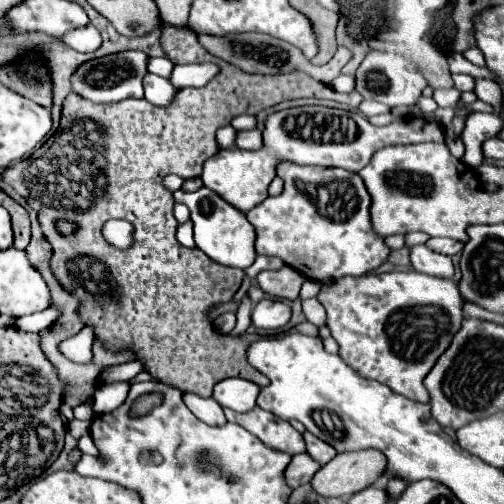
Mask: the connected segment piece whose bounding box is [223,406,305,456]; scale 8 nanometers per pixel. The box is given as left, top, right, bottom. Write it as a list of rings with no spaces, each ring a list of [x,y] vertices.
[[[259,406],[247,414],[239,414],[229,408],[223,408],[223,410],[225,410],[225,416],[229,422],[243,426],[253,436],[257,436],[263,444],[267,444],[269,448],[287,452],[291,456],[305,452],[303,436],[289,422],[277,418],[275,414],[261,410]]]

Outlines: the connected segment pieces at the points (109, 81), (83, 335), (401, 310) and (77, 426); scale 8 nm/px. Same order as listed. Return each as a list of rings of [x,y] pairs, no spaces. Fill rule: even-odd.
[[[127,50],[85,62],[71,78],[73,90],[97,104],[119,102],[125,98],[143,98],[143,76],[147,74],[147,58],[149,56],[141,50]]]
[[[85,326],[77,336],[61,342],[61,352],[77,362],[77,364],[87,364],[91,362],[93,354],[91,354],[91,344],[93,344],[93,338],[95,338],[95,332],[91,326]]]
[[[419,272],[367,274],[361,278],[341,278],[331,284],[321,284],[317,300],[327,310],[327,326],[339,344],[339,356],[353,370],[357,370],[363,378],[387,384],[397,394],[403,394],[415,402],[429,402],[429,392],[423,386],[423,378],[447,350],[463,322],[463,300],[455,282]]]
[[[71,420],[69,424],[67,424],[67,430],[69,430],[69,434],[73,436],[73,438],[81,438],[83,434],[89,434],[89,428],[91,428],[91,420],[85,420],[85,422],[81,422],[81,420]]]

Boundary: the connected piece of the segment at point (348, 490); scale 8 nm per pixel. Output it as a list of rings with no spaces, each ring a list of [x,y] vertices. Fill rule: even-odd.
[[[375,448],[341,452],[313,476],[311,484],[321,496],[345,498],[371,486],[383,476],[385,466],[387,460],[383,460],[383,454],[375,452]]]

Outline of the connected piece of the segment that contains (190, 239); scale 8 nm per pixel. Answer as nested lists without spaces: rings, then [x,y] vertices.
[[[187,220],[187,222],[178,225],[176,238],[181,245],[187,248],[196,247],[194,241],[193,224],[191,224],[191,220]]]

